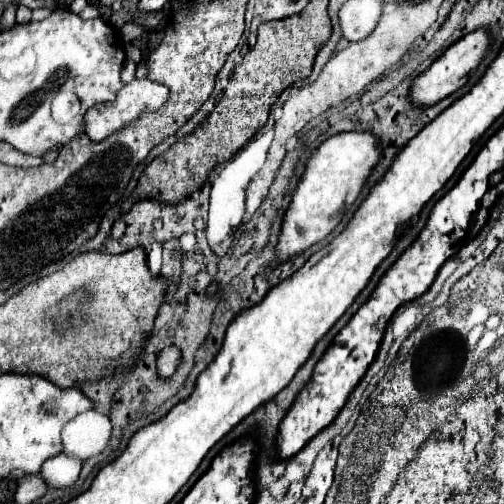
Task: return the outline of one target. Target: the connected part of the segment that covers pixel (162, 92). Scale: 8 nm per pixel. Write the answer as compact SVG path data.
M135 78L133 82L125 84L119 92L117 92L117 98L109 104L95 104L93 108L89 108L89 112L85 114L85 134L93 140L93 142L101 142L105 140L107 136L111 136L113 132L117 132L119 128L123 128L127 122L135 120L137 116L141 116L143 112L149 112L149 110L157 110L165 104L165 100L169 98L169 90L163 86L163 84L157 84L149 78Z

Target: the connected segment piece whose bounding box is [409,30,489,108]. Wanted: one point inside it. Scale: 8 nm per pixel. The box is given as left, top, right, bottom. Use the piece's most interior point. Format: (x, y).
(452, 69)

